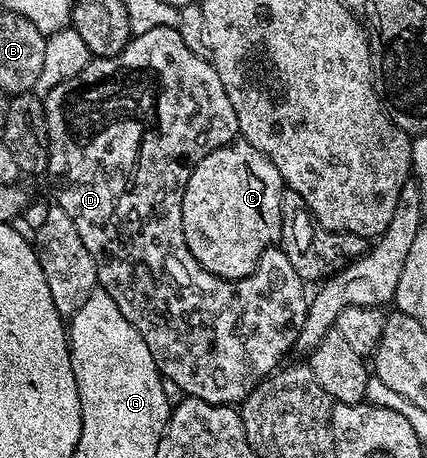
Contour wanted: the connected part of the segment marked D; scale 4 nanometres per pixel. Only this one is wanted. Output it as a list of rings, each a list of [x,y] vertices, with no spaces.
[[[178,26],[151,27],[148,31],[136,34],[121,49],[121,53],[110,57],[95,57],[77,77],[69,77],[69,81],[61,81],[53,90],[46,92],[47,108],[47,144],[51,147],[51,155],[47,159],[46,174],[51,175],[51,183],[55,186],[57,206],[69,213],[77,225],[85,247],[95,258],[95,268],[99,274],[98,286],[107,292],[113,301],[117,301],[117,309],[125,313],[125,317],[141,333],[145,345],[149,345],[149,353],[153,353],[153,361],[159,366],[159,374],[168,384],[176,383],[183,390],[184,396],[210,403],[239,405],[246,399],[249,392],[268,375],[272,374],[284,362],[287,354],[292,354],[297,337],[307,320],[307,304],[309,291],[305,281],[293,269],[287,254],[282,249],[268,249],[259,258],[259,264],[244,279],[224,279],[207,270],[203,264],[193,257],[185,241],[183,228],[183,194],[189,181],[191,171],[203,160],[210,151],[216,151],[226,143],[236,142],[239,135],[237,113],[233,113],[233,104],[229,102],[229,93],[225,93],[225,85],[221,85],[221,77],[215,72],[214,63],[202,55],[195,55],[189,45],[181,37]]]

